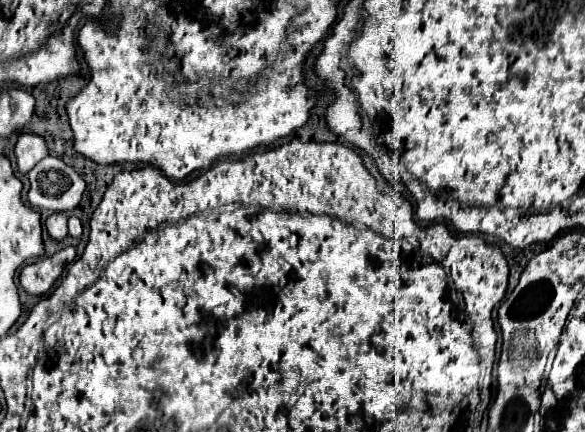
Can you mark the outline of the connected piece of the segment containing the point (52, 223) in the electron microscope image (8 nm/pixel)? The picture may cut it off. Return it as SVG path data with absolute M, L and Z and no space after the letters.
M53 213L45 221L45 227L53 239L57 239L57 241L65 239L67 237L67 215L65 213Z

